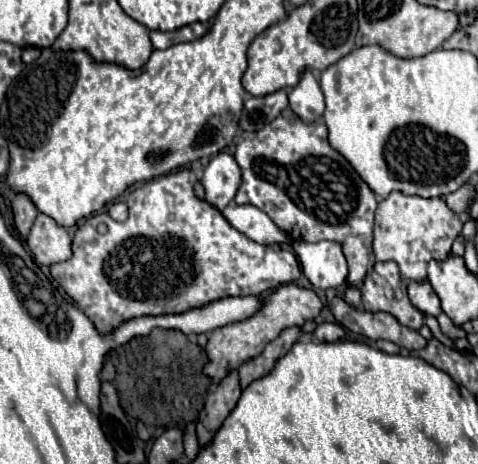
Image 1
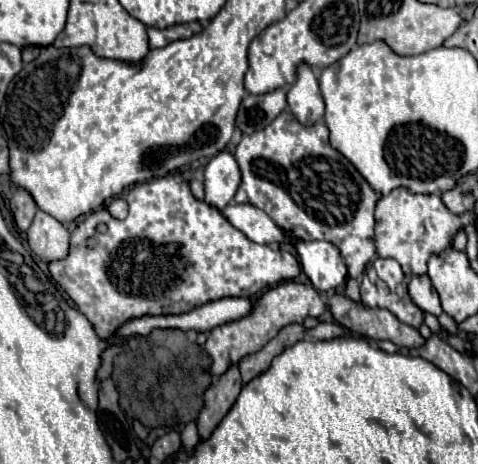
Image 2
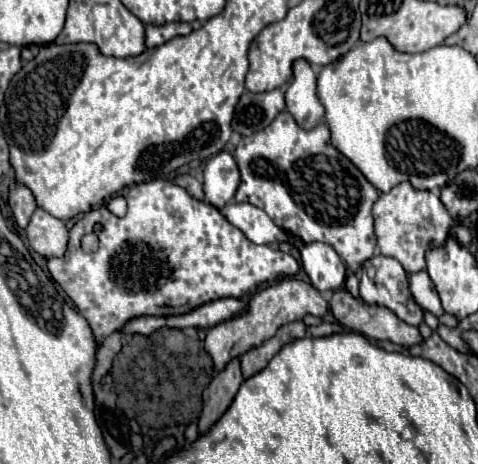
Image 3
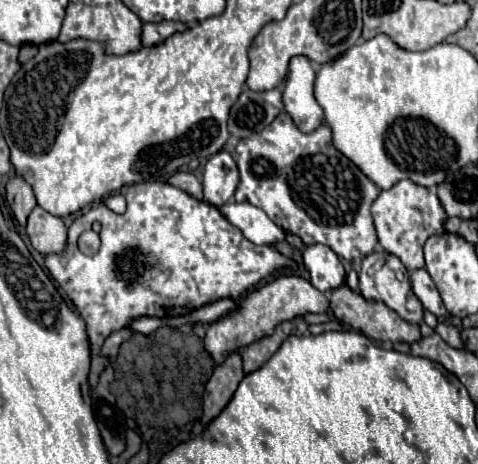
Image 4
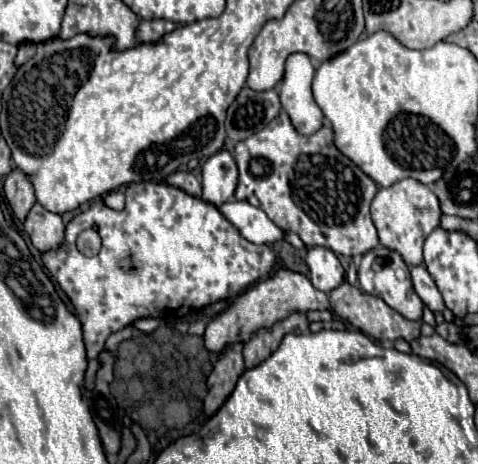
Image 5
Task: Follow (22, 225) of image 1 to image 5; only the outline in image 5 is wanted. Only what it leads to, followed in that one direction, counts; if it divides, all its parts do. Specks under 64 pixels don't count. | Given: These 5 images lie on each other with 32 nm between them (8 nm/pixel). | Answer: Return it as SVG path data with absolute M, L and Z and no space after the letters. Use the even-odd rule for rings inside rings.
M14 168L8 176L6 176L6 182L4 182L4 194L16 214L18 220L24 220L24 216L30 212L32 204L36 202L36 196L34 196L34 186L32 182L28 180L28 176Z

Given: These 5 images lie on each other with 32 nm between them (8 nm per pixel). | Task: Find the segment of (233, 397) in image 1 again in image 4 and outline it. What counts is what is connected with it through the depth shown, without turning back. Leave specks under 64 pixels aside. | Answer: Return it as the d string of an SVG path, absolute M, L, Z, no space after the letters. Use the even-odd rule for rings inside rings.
M234 350L232 354L226 356L222 364L216 364L214 374L206 384L202 424L208 424L212 418L220 414L220 410L228 404L228 400L236 392L242 378L244 378L242 356L240 356L240 350Z

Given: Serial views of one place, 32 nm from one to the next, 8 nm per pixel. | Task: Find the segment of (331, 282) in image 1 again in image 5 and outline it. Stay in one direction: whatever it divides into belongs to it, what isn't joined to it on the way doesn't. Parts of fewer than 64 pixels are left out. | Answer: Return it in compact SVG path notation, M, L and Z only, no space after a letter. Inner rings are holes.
M310 248L306 264L310 268L312 284L322 292L330 292L344 282L344 266L330 248Z

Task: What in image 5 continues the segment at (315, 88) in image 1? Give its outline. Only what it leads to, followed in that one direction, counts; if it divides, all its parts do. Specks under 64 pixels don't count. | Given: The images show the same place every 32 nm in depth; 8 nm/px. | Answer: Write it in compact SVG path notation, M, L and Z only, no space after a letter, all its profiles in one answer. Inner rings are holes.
M294 52L286 58L284 78L280 82L280 102L292 120L292 126L308 136L318 132L324 124L324 114L312 96L314 66L302 52Z

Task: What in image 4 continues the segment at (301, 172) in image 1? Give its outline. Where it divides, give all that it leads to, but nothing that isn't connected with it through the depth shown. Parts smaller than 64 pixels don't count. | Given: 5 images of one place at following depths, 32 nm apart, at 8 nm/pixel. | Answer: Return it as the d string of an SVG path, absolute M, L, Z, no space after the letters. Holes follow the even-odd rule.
M282 110L276 120L268 124L262 132L240 140L234 158L240 170L240 184L234 194L236 202L250 202L258 208L264 208L264 212L268 212L268 216L272 216L272 220L276 220L276 224L284 228L284 232L300 236L306 246L330 246L340 258L352 264L368 256L368 252L374 252L374 248L378 246L370 206L380 190L368 176L364 176L364 172L352 160L348 160L332 146L330 126L322 124L312 134L304 134L292 124L288 112Z

